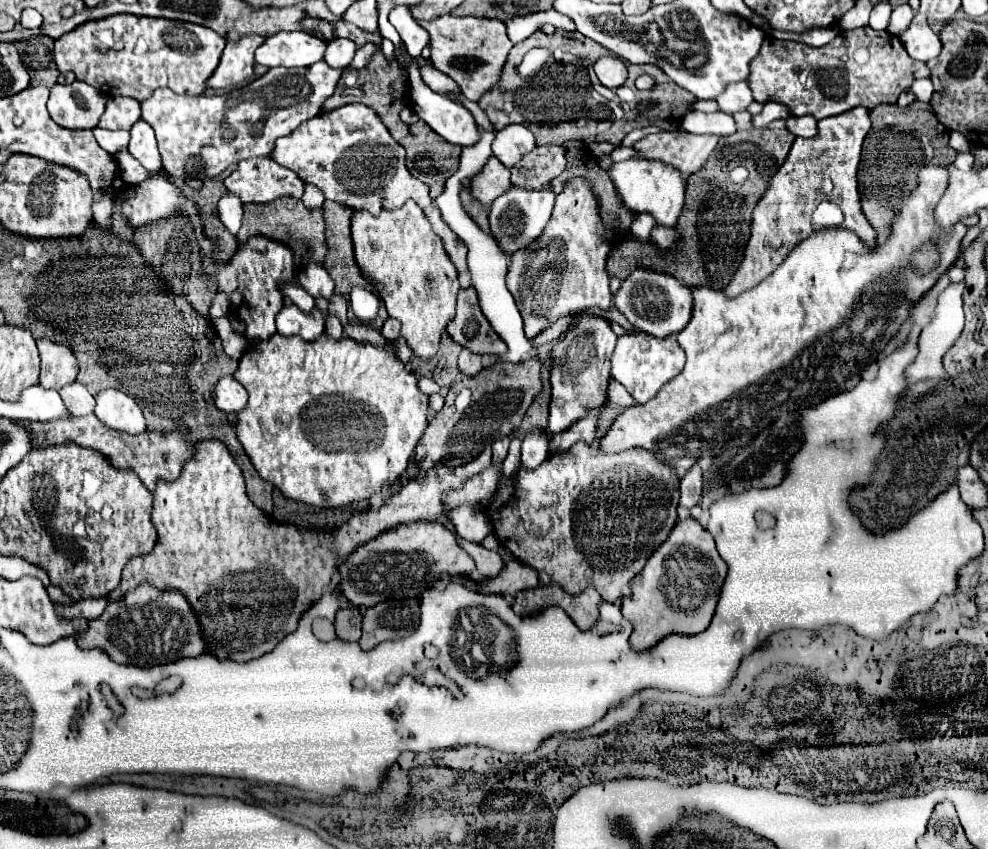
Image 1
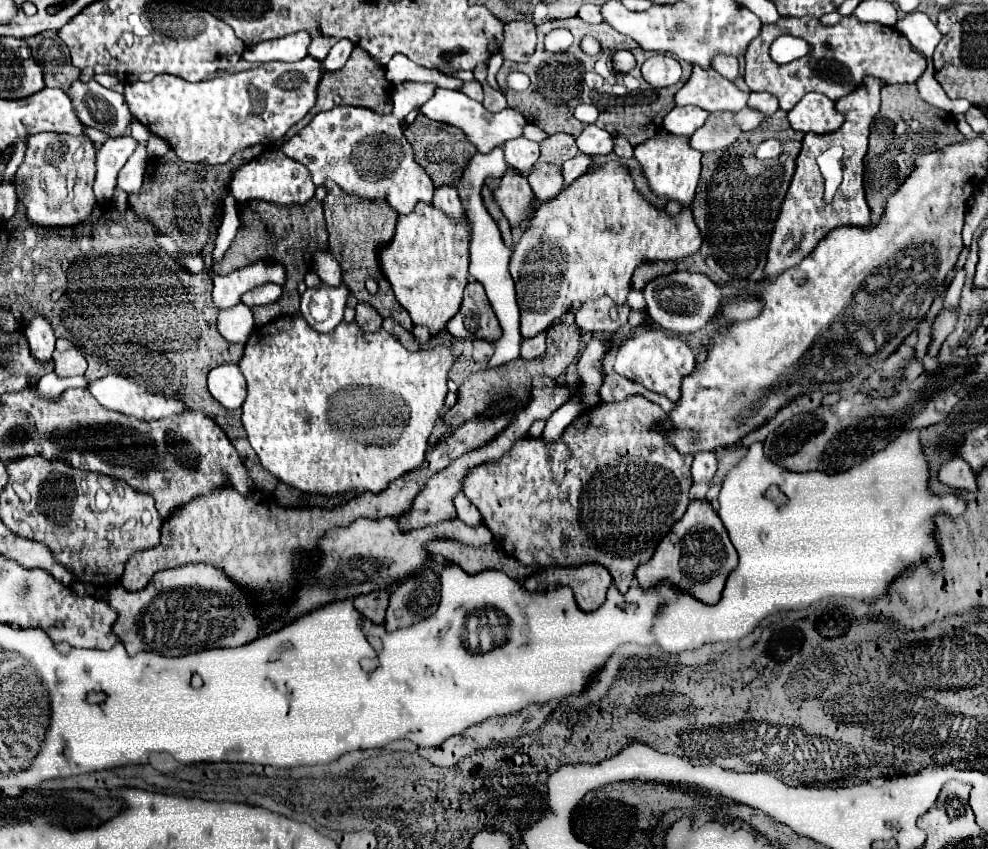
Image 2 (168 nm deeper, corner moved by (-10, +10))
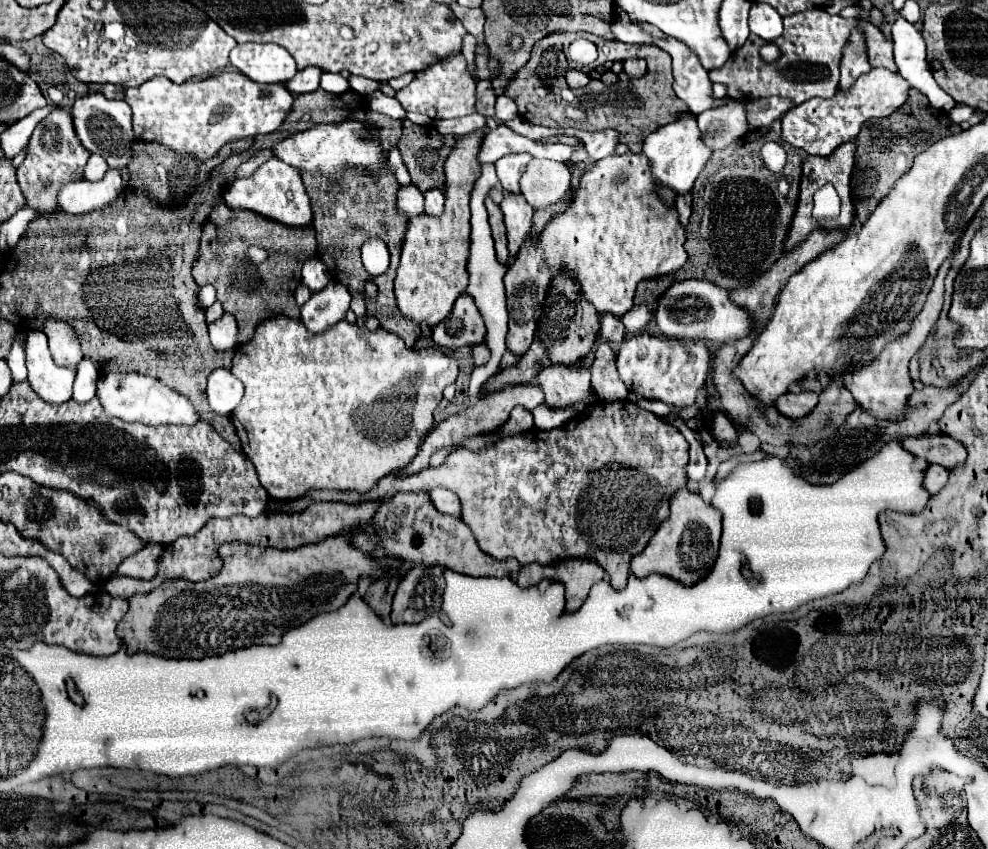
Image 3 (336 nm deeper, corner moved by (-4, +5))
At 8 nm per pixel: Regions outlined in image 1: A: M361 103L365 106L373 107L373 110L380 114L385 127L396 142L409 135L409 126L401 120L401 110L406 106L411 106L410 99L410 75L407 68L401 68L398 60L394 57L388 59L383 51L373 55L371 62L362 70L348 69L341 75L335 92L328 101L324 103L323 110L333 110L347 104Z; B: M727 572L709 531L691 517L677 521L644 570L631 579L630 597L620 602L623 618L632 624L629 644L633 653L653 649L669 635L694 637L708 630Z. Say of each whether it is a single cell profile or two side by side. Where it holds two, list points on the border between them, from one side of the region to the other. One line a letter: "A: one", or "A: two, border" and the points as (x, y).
A: one
B: one

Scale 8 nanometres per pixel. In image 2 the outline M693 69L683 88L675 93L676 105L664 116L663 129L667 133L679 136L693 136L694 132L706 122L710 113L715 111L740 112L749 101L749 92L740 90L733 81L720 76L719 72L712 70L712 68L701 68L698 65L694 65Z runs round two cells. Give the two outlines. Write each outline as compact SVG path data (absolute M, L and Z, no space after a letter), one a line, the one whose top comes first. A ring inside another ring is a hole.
M694 65L693 72L683 88L675 93L677 106L696 106L709 111L740 112L749 101L749 92L740 90L733 81L720 76L719 72Z
M674 105L671 111L664 116L663 129L667 133L690 137L703 126L709 116L709 111L704 111L696 106Z

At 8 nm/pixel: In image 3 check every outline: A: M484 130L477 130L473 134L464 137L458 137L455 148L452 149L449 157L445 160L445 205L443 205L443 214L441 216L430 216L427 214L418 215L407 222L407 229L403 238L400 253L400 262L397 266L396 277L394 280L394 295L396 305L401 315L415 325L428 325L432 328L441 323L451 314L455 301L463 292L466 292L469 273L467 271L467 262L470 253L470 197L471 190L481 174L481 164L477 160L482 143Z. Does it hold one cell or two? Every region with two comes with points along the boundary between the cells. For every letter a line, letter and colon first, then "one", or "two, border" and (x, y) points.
A: one

